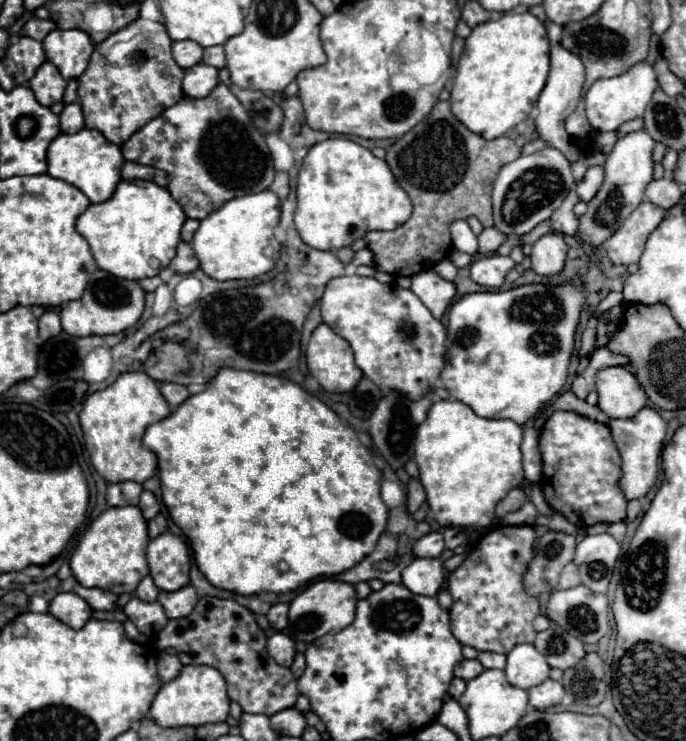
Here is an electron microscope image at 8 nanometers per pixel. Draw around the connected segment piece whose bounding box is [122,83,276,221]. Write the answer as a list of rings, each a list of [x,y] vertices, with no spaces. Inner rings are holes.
[[[218,83],[216,89],[204,99],[182,97],[180,103],[168,107],[162,115],[158,115],[136,135],[132,135],[132,139],[122,145],[122,155],[126,161],[162,169],[170,181],[168,191],[182,205],[186,217],[196,221],[202,221],[212,211],[218,211],[230,199],[268,189],[276,173],[264,135],[252,125],[248,109],[232,95],[232,91],[224,83]]]

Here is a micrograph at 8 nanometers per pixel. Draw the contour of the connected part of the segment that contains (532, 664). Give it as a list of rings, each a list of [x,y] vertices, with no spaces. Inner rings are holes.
[[[530,643],[516,645],[508,653],[508,663],[506,663],[504,671],[506,671],[508,681],[520,689],[536,687],[550,675],[550,667],[548,667],[544,655],[540,655],[536,651],[536,647]]]

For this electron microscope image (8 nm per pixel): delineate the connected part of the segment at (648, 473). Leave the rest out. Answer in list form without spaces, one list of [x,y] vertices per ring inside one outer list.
[[[644,407],[636,417],[632,419],[610,419],[608,427],[612,431],[612,437],[618,445],[620,457],[622,457],[622,479],[620,487],[626,495],[626,499],[638,499],[644,497],[658,477],[658,459],[664,447],[666,439],[666,421],[658,415],[656,409]]]

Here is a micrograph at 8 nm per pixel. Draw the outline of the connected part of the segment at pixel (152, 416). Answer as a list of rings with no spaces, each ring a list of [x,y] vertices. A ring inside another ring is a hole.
[[[122,373],[110,387],[88,395],[80,411],[80,425],[94,469],[108,481],[144,483],[156,475],[156,455],[142,449],[146,427],[170,415],[170,405],[158,391],[158,383],[146,373]]]

